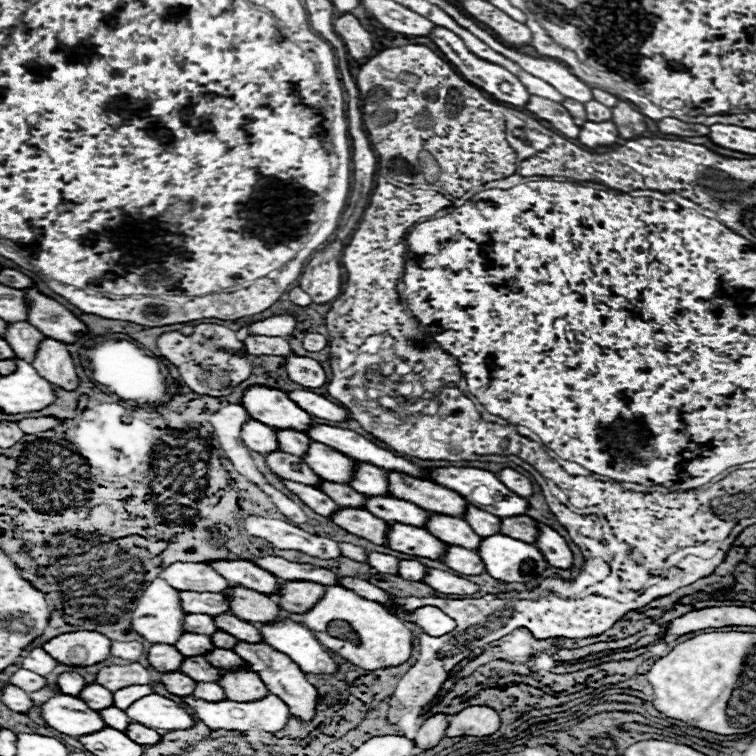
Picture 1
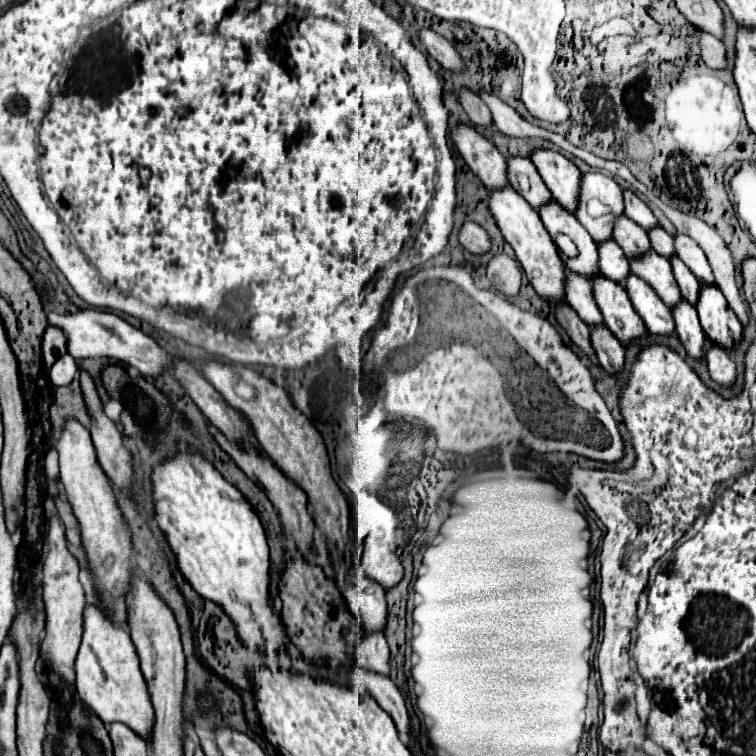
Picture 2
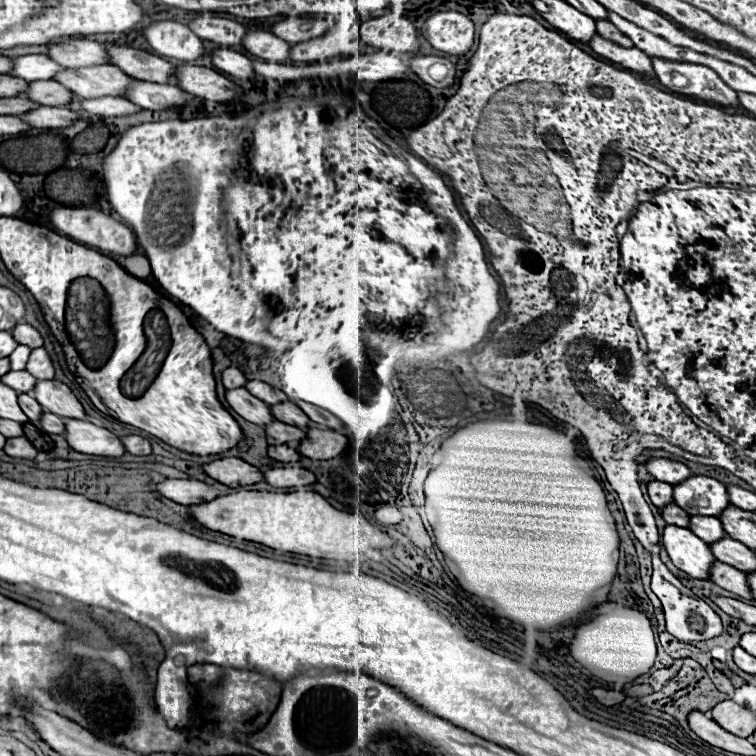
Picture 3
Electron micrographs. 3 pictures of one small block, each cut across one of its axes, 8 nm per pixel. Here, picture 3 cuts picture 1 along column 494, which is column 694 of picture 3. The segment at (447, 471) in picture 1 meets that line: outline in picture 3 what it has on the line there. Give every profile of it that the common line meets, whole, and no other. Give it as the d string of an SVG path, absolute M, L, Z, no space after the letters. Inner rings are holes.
M690 476L674 486L674 502L696 516L720 516L730 506L728 490L722 482L708 476Z

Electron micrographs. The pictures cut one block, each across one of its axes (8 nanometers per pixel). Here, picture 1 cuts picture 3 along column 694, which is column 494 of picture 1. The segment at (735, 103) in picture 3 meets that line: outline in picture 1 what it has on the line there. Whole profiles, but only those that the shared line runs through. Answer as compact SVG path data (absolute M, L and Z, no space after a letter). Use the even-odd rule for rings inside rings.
M436 26L430 36L432 36L434 44L444 52L444 56L454 64L454 68L462 74L464 80L472 82L472 84L478 86L480 90L492 94L496 100L502 100L502 102L506 102L506 104L512 104L512 106L526 106L526 104L528 104L530 94L528 94L528 90L522 86L522 82L520 82L512 72L508 72L508 70L504 70L502 66L496 66L496 64L492 64L492 62L484 62L484 60L476 58L476 56L464 46L464 42L462 42L454 32L450 32L450 30L446 30L446 28L438 28L438 26Z

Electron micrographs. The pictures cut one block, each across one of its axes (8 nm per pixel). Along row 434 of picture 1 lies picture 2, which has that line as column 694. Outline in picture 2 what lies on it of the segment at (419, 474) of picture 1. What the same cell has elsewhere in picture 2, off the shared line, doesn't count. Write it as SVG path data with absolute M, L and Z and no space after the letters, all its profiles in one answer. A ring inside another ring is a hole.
M680 300L680 304L676 308L672 308L672 316L676 320L676 330L678 330L680 342L686 348L688 356L694 360L702 360L706 336L700 326L696 308L692 304L688 304L686 300Z

